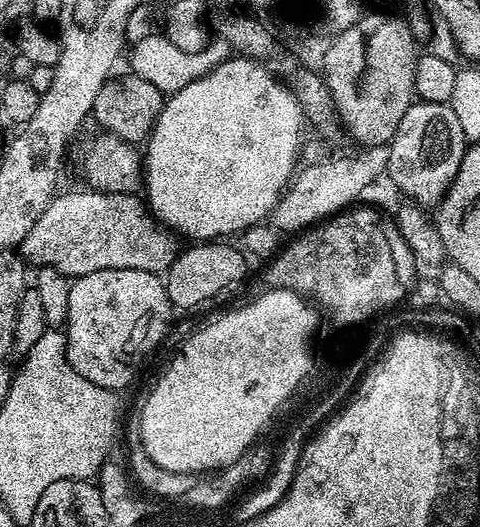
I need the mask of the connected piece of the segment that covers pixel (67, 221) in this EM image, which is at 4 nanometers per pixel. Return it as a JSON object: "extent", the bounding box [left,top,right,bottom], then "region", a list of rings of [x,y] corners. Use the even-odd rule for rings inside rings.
{"extent":[16,189,180,279],"region":[[[85,189],[84,192],[66,192],[64,194],[59,193],[51,199],[49,205],[46,206],[44,212],[37,218],[36,224],[32,226],[32,231],[28,232],[21,244],[16,248],[17,255],[27,264],[32,264],[31,267],[37,268],[40,266],[56,268],[62,275],[75,279],[82,275],[87,275],[91,272],[115,270],[116,268],[133,268],[136,271],[152,272],[153,274],[161,275],[165,273],[166,269],[174,263],[175,256],[180,252],[180,245],[175,235],[166,229],[164,229],[154,216],[150,214],[149,209],[143,202],[143,199],[136,194],[124,194],[124,193],[104,193],[102,191],[93,191],[91,189]]]}

